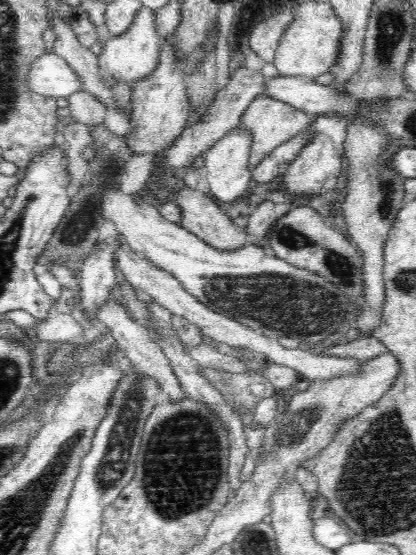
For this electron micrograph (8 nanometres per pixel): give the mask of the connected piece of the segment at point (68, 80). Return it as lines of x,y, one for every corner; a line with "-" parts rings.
44,53
29,66
28,88
42,97
70,96
81,90
79,76
56,53

